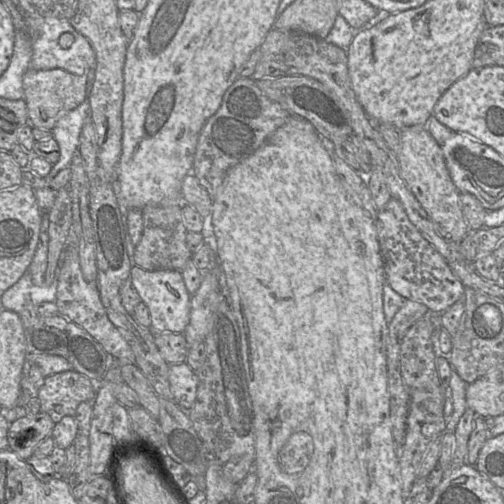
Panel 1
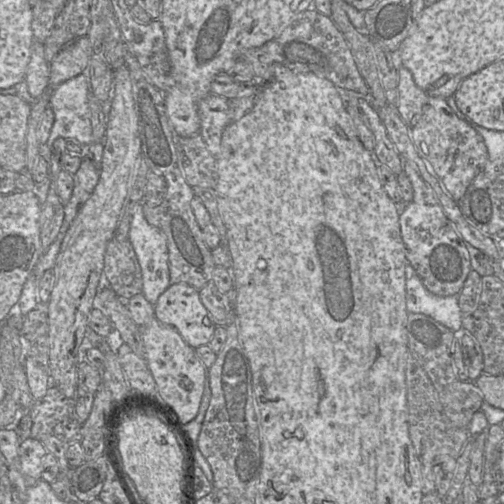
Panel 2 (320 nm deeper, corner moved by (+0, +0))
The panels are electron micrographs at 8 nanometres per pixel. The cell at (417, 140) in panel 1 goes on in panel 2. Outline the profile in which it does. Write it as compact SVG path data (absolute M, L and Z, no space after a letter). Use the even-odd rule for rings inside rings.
M401 65L398 74L397 109L416 151L443 190L459 202L489 160L485 142L474 128L458 118L445 98L432 97L421 90L406 67Z

